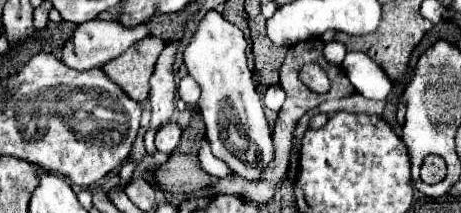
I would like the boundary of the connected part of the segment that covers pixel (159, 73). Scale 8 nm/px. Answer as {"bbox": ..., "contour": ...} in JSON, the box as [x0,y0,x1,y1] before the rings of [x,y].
{"bbox":[144,42,180,154],"contour":[[[168,42],[166,48],[162,50],[158,62],[156,62],[156,70],[150,78],[150,104],[152,104],[152,122],[150,122],[150,130],[144,134],[144,146],[146,146],[146,154],[156,154],[156,146],[154,146],[154,134],[156,130],[170,122],[172,114],[174,114],[174,100],[176,100],[176,82],[174,82],[174,60],[178,54],[180,42]]]}

